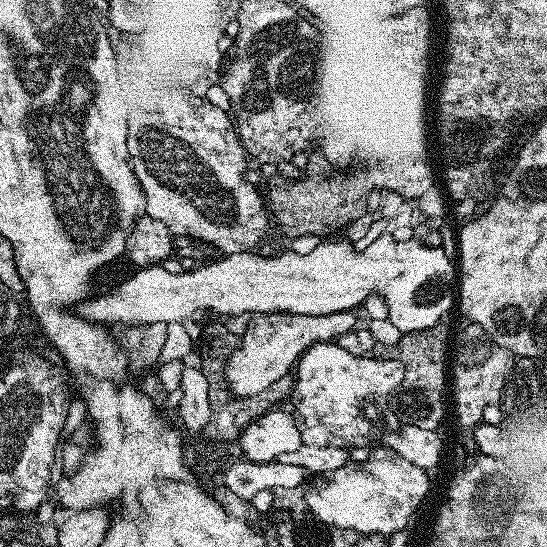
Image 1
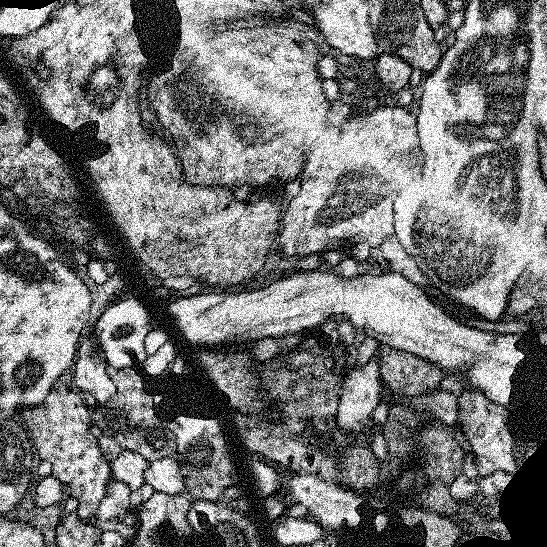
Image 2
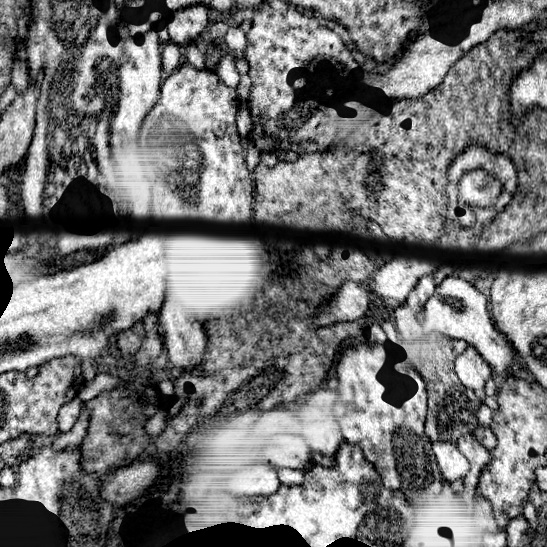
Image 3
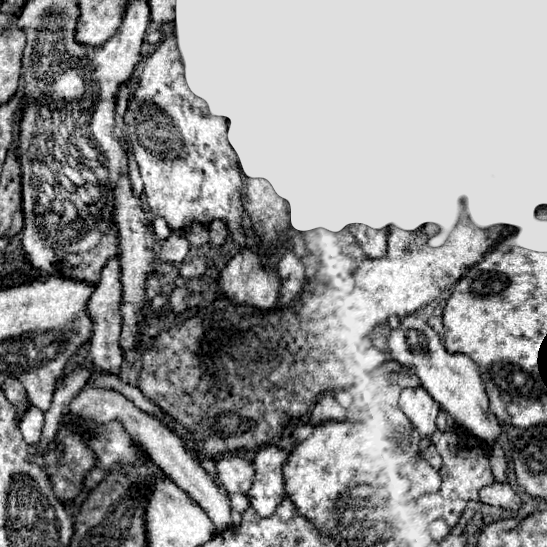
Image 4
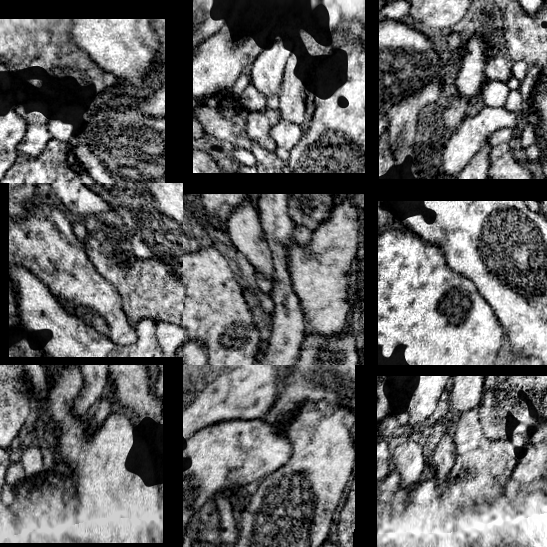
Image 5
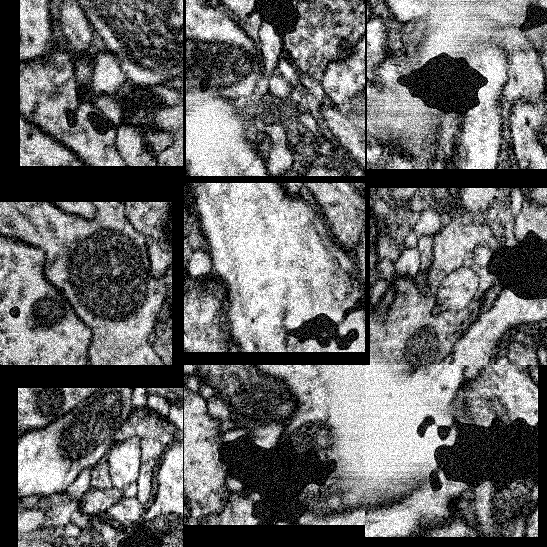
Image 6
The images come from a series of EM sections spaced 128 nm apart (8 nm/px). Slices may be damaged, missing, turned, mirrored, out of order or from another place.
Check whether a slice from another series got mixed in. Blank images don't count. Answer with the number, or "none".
none

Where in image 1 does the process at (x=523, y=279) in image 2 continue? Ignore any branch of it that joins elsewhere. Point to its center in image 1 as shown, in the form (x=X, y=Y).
(x=4, y=267)

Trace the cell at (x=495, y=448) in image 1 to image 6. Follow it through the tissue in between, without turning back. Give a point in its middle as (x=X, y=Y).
(x=26, y=522)

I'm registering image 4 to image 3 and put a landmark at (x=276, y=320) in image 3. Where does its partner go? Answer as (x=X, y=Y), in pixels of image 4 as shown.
(x=234, y=371)

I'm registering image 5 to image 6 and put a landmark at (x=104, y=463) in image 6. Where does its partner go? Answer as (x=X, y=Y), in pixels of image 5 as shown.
(x=253, y=73)

